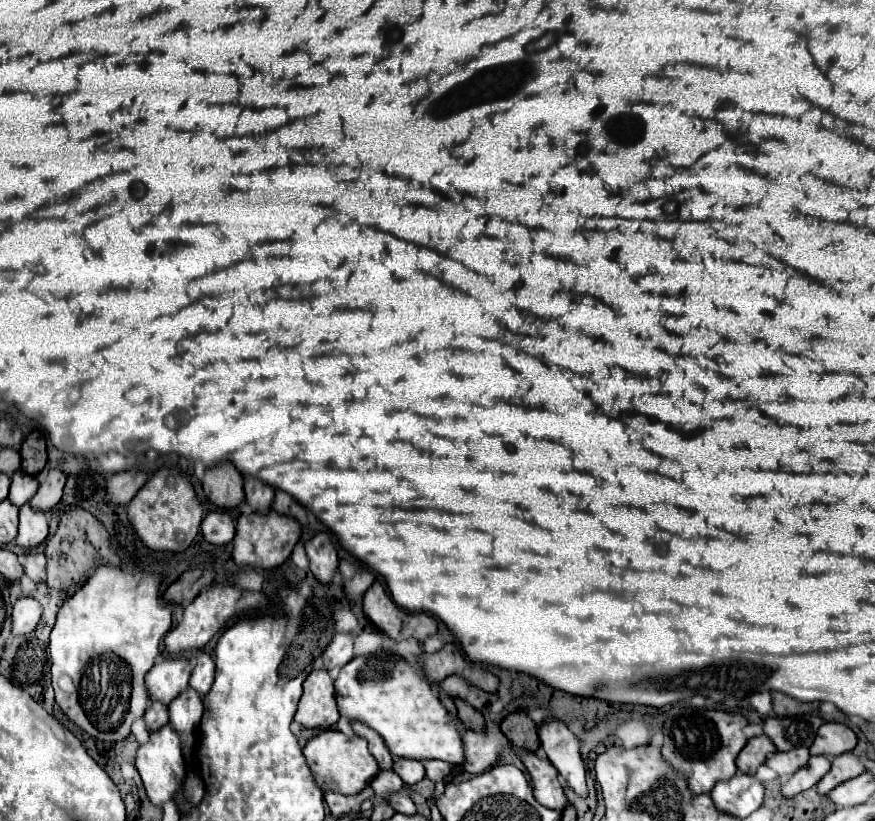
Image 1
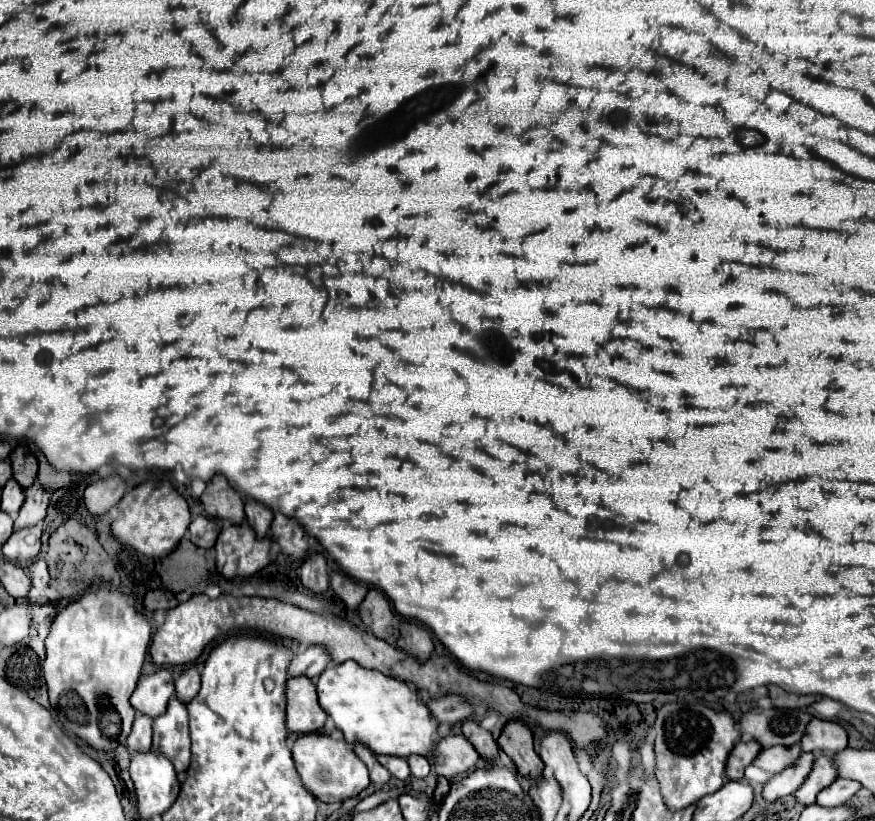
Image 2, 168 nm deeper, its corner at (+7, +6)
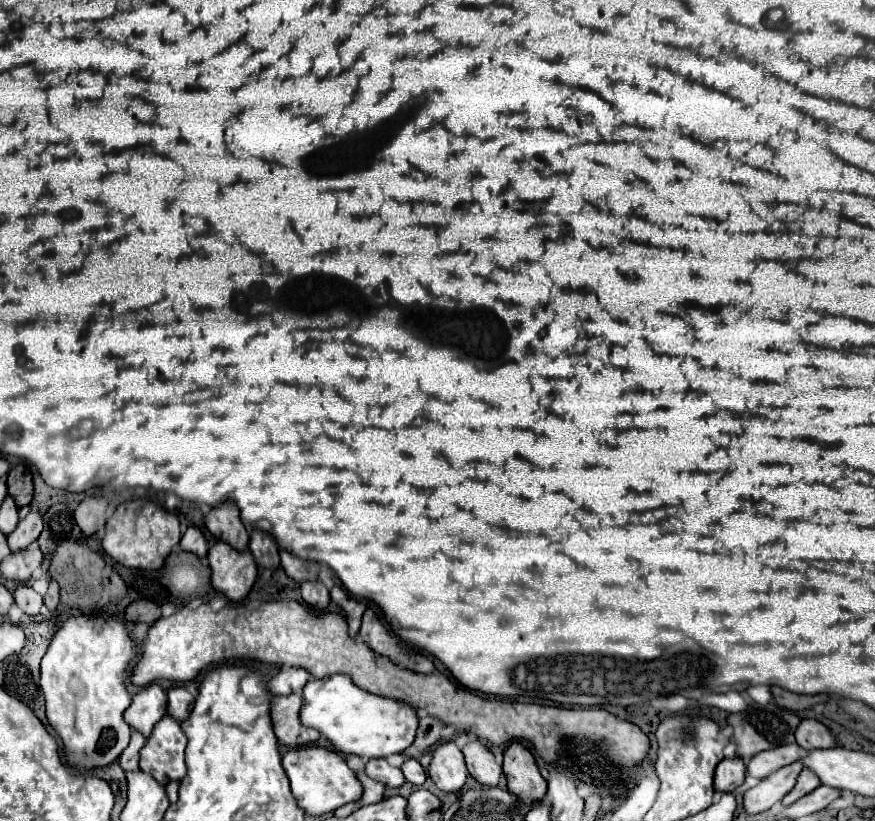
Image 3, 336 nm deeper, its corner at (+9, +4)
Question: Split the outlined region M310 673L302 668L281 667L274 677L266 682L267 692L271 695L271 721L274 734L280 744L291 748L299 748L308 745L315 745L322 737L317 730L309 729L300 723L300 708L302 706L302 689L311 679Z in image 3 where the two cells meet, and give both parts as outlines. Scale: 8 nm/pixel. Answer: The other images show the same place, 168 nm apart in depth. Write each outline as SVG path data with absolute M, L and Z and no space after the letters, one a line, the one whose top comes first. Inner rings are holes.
M281 667L274 677L266 682L271 697L301 694L304 685L311 679L310 673L302 668Z
M302 695L271 697L271 721L274 734L280 744L291 748L315 745L322 737L317 730L309 729L300 723Z

